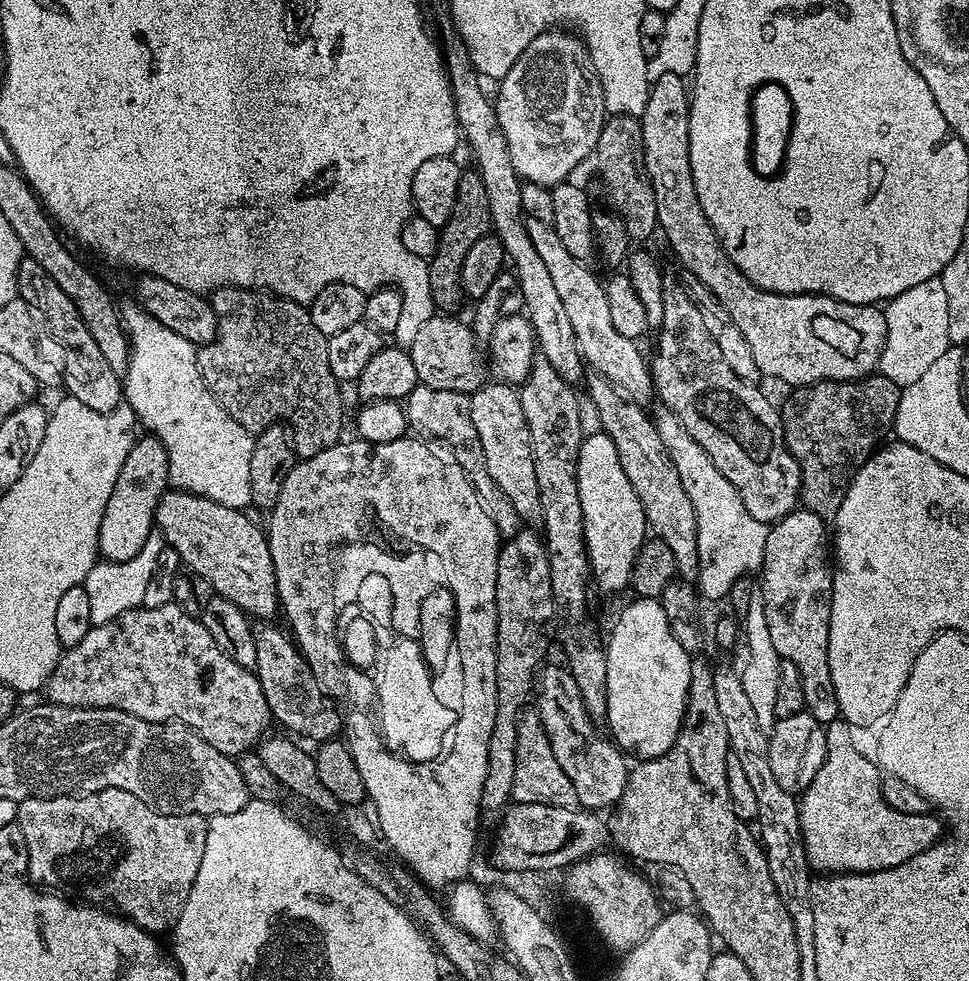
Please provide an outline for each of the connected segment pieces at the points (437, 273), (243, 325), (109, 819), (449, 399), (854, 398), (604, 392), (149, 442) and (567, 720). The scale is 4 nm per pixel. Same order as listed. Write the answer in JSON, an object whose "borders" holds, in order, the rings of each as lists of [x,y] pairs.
{"borders":[[[[475,170],[461,171],[458,182],[458,195],[454,202],[454,210],[450,210],[450,218],[443,228],[439,229],[436,240],[436,253],[428,260],[430,274],[430,294],[434,298],[437,309],[444,314],[452,314],[456,307],[466,300],[464,288],[460,285],[462,262],[466,260],[466,253],[478,238],[489,235],[492,228],[492,215],[486,198],[486,186],[482,186],[480,173]]],[[[231,286],[215,289],[211,293],[210,303],[212,309],[216,312],[218,330],[216,331],[216,338],[211,340],[210,343],[203,345],[197,351],[197,364],[199,366],[199,372],[204,376],[204,380],[208,384],[209,390],[212,392],[214,398],[230,414],[230,418],[234,418],[234,422],[238,422],[246,431],[253,434],[259,434],[272,424],[279,424],[281,422],[287,424],[292,430],[296,455],[300,458],[322,454],[322,450],[341,443],[342,435],[340,436],[340,431],[344,428],[344,396],[340,393],[342,384],[341,381],[334,378],[334,374],[330,374],[330,358],[326,358],[328,337],[322,334],[322,330],[318,330],[318,326],[314,326],[307,307],[302,304],[295,304],[292,300],[286,300],[283,296],[277,296],[267,290],[249,290]]],[[[117,788],[85,792],[75,796],[49,796],[47,798],[31,796],[29,800],[19,801],[15,822],[20,824],[23,837],[26,838],[26,850],[29,852],[27,875],[37,885],[48,890],[55,890],[60,894],[71,894],[93,906],[111,906],[118,910],[119,915],[123,916],[124,919],[132,921],[139,928],[145,928],[146,931],[153,934],[161,934],[160,932],[168,934],[175,929],[178,918],[182,914],[182,906],[194,886],[194,878],[198,878],[198,866],[202,866],[202,854],[206,850],[206,834],[208,833],[208,820],[205,817],[198,814],[167,816],[154,811],[149,804],[142,802],[142,798],[134,798],[134,794]]],[[[419,383],[402,404],[404,414],[408,417],[409,425],[421,424],[430,435],[436,440],[441,440],[449,448],[451,459],[459,464],[470,478],[474,490],[480,495],[480,500],[485,508],[492,513],[496,528],[500,531],[501,537],[507,538],[520,531],[522,521],[520,516],[510,506],[506,494],[490,478],[486,470],[486,458],[482,454],[482,442],[478,442],[478,430],[474,430],[474,418],[470,418],[470,396],[466,392],[455,392],[454,390],[436,390],[430,386]]],[[[879,374],[864,376],[861,380],[819,380],[789,391],[792,393],[784,408],[782,404],[784,441],[800,467],[799,503],[807,511],[818,514],[818,518],[826,522],[835,521],[838,510],[842,510],[842,498],[846,498],[846,490],[857,470],[877,451],[879,440],[893,431],[901,391],[900,386]]],[[[589,375],[586,380],[587,384],[588,400],[596,407],[596,416],[600,419],[599,427],[610,438],[610,442],[614,442],[618,450],[618,462],[622,462],[622,471],[625,472],[626,478],[630,478],[630,486],[634,486],[634,494],[638,494],[638,502],[642,502],[642,510],[648,519],[651,535],[655,539],[666,542],[666,546],[670,546],[674,554],[677,573],[683,579],[695,581],[696,574],[700,571],[700,563],[698,562],[698,526],[694,506],[687,497],[686,490],[682,490],[682,480],[678,478],[678,472],[674,470],[674,464],[666,446],[662,446],[662,437],[658,435],[655,419],[651,415],[647,416],[641,405],[629,400],[604,376]]],[[[141,435],[130,447],[122,470],[118,473],[118,480],[114,482],[114,490],[107,499],[105,514],[102,515],[97,546],[99,555],[105,561],[121,564],[134,558],[134,554],[138,554],[138,550],[142,550],[142,546],[146,546],[146,538],[154,535],[156,507],[169,488],[166,445],[156,436]]],[[[541,667],[538,673],[538,691],[534,696],[534,708],[540,713],[540,721],[550,738],[550,750],[554,750],[558,766],[566,770],[566,778],[570,778],[574,786],[576,803],[581,809],[611,809],[619,804],[626,790],[629,761],[625,753],[621,752],[603,731],[600,733],[596,729],[599,728],[597,721],[592,720],[590,714],[586,714],[586,705],[582,702],[578,682],[574,682],[567,667],[548,667]]]]}

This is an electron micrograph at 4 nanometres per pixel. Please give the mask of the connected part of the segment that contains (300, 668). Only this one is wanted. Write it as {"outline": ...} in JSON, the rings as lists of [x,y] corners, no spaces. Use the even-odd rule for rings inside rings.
{"outline":[[[268,618],[257,619],[253,623],[252,633],[254,634],[254,651],[258,654],[254,671],[258,682],[262,686],[262,694],[266,694],[266,702],[268,703],[268,709],[272,712],[273,721],[277,725],[280,723],[284,727],[281,729],[287,730],[297,737],[305,736],[305,738],[300,737],[305,741],[316,740],[315,742],[323,742],[325,740],[337,739],[342,732],[342,723],[340,724],[341,709],[336,701],[331,700],[319,688],[318,682],[315,681],[314,674],[311,672],[311,666],[307,664],[307,660],[300,649],[290,639],[289,633],[283,628],[284,633],[278,625],[272,623],[276,622]]]}

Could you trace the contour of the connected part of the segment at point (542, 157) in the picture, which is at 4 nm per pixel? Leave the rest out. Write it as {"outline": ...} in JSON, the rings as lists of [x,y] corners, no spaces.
{"outline":[[[549,30],[538,34],[538,38],[534,38],[534,42],[530,42],[530,46],[526,46],[526,50],[522,50],[522,54],[518,58],[518,62],[514,62],[514,66],[506,74],[506,78],[499,81],[498,88],[500,93],[494,96],[496,105],[496,113],[498,114],[498,126],[502,126],[502,134],[506,134],[506,146],[510,146],[510,162],[514,162],[514,170],[520,175],[521,181],[532,184],[541,184],[545,190],[551,189],[553,186],[563,184],[569,179],[568,176],[584,159],[591,157],[596,150],[598,142],[598,134],[602,134],[602,126],[606,119],[604,111],[604,99],[602,98],[602,86],[600,79],[594,69],[592,69],[592,59],[586,50],[583,40],[579,36],[568,30]]]}

